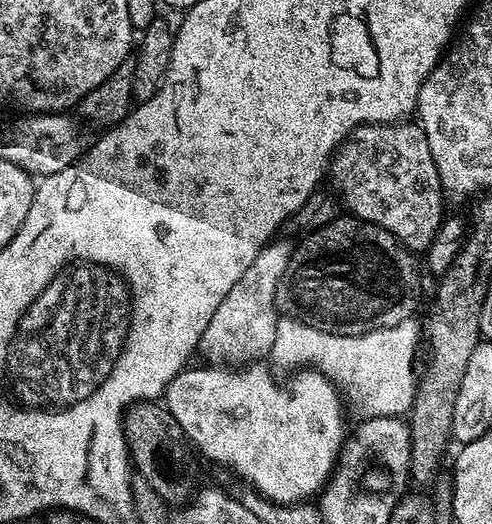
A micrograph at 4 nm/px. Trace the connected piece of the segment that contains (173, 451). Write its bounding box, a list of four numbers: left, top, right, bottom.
[125,402,194,506]

